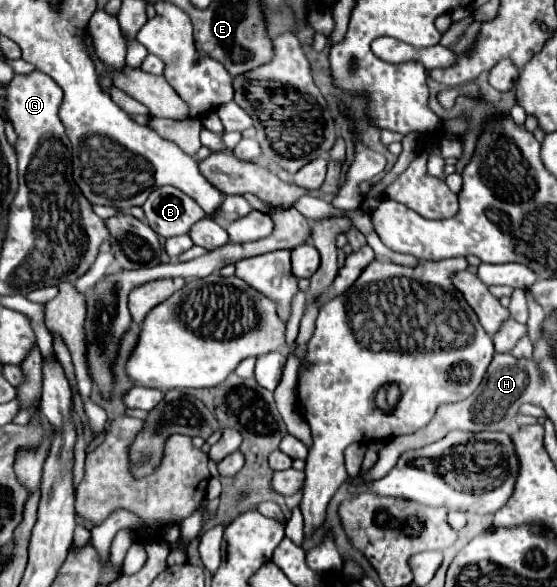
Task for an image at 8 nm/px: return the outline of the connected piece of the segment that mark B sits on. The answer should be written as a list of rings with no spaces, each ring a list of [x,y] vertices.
[[[174,186],[156,188],[142,208],[146,212],[146,222],[162,238],[188,234],[190,226],[206,216],[196,200]]]

